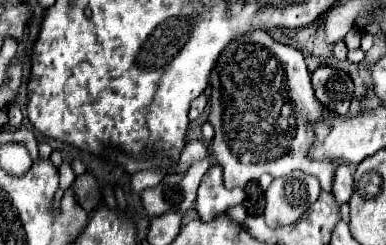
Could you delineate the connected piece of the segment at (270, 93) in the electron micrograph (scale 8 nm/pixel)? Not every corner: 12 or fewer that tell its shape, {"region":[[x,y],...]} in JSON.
{"region":[[265,30],[211,70],[227,188],[303,170],[319,116],[301,50]]}

